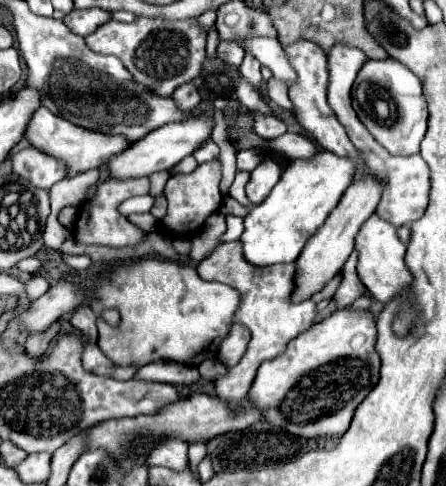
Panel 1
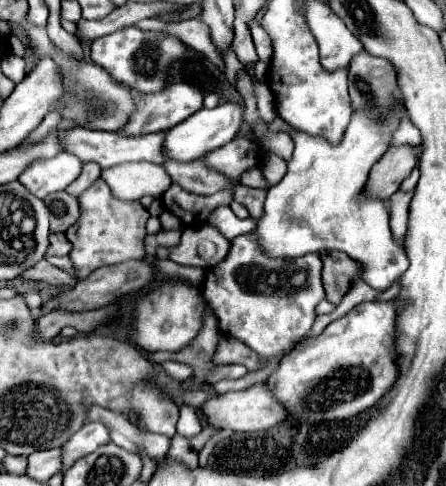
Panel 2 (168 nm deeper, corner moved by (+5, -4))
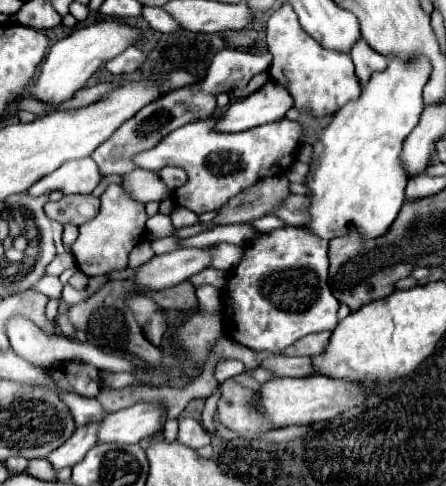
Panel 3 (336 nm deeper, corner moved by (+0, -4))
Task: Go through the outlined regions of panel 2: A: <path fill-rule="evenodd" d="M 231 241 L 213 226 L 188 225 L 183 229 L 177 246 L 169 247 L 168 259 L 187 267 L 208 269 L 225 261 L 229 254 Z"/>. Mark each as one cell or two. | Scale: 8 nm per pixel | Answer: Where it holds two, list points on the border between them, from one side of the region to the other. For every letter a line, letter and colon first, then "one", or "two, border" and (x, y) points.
A: one

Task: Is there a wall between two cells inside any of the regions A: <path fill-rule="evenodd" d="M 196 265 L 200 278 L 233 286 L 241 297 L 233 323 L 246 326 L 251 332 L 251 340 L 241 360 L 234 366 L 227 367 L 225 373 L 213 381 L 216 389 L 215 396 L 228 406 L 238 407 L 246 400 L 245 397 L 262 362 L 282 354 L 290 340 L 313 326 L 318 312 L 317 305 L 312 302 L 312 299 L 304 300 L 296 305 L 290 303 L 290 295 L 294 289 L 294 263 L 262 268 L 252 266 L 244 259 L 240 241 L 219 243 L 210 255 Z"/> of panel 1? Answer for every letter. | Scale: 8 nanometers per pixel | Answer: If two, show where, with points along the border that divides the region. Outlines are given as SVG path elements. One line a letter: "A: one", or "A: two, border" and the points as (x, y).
A: one

